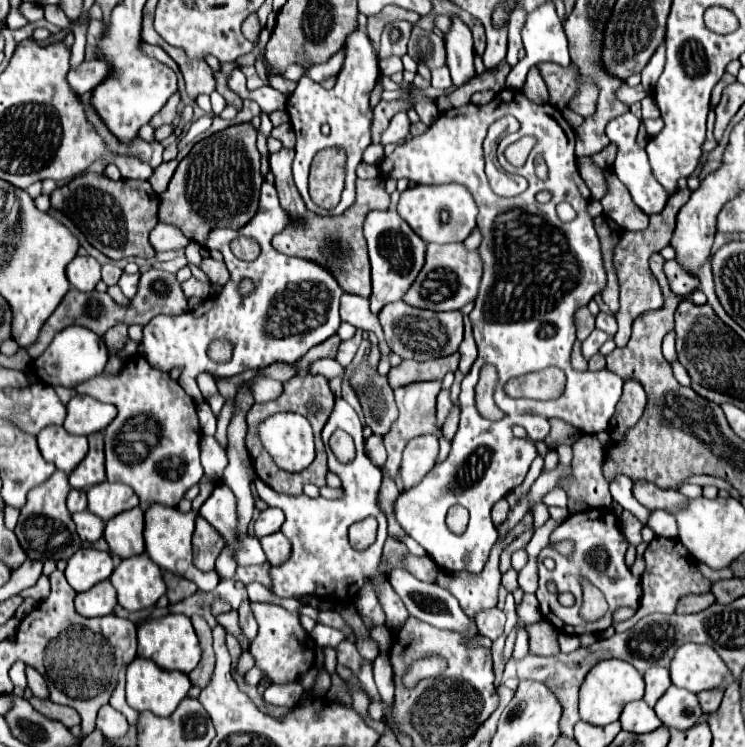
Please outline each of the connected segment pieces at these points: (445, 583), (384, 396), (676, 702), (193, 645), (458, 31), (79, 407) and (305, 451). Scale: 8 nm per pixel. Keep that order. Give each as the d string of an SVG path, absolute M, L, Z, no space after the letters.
M528 511L528 513L522 517L522 521L520 521L512 531L506 533L506 537L504 537L502 541L496 541L496 545L494 545L492 551L490 551L488 563L486 563L486 567L484 567L484 571L482 571L480 575L470 575L468 571L456 571L456 573L440 571L440 573L438 573L436 583L438 583L440 587L446 587L446 589L458 599L462 611L464 611L466 615L470 615L470 619L474 619L478 611L486 611L486 609L490 609L490 607L496 607L496 603L498 603L498 587L500 587L500 577L502 577L502 573L498 571L498 557L500 557L500 553L508 547L508 543L510 543L514 537L522 535L526 529L532 527L532 521L534 521L534 515L532 515L532 511Z
M360 367L352 377L352 387L360 395L364 407L366 425L376 435L386 435L394 421L398 419L398 407L394 403L394 393L386 377L378 375L368 367Z
M674 685L670 687L670 691L666 691L666 695L662 695L662 699L656 703L654 711L666 727L670 727L670 729L674 727L674 729L682 729L682 731L690 729L702 715L696 695L686 689L678 689Z
M170 613L166 617L142 623L138 627L138 655L152 659L164 669L178 669L182 673L190 673L200 661L200 645L190 619L186 615Z
M452 17L452 29L446 35L446 53L448 53L446 65L452 73L452 83L456 87L462 87L476 75L476 71L474 71L472 33L458 17Z
M74 395L70 399L70 403L66 405L66 409L68 409L68 415L66 415L66 421L64 421L64 429L72 435L92 435L92 433L104 431L112 423L112 419L116 417L114 405L102 403L94 397L88 397L88 395Z
M276 413L264 419L256 427L256 435L266 453L284 471L302 471L314 461L312 427L298 413Z

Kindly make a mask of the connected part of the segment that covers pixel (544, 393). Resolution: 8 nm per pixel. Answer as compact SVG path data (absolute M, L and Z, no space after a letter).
M548 367L536 373L510 379L504 385L504 391L510 397L556 399L564 391L564 373L558 367Z

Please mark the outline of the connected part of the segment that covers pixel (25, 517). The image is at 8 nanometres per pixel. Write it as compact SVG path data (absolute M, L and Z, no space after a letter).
M56 471L50 479L46 479L42 485L34 487L28 493L26 505L20 509L20 521L14 529L22 549L30 559L46 561L46 559L70 559L80 549L80 537L76 533L74 521L70 517L70 511L66 509L66 497L70 491L68 475L62 471Z

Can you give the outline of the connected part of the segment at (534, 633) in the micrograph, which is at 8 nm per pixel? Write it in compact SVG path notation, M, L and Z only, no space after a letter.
M540 621L528 627L528 635L530 635L530 653L534 655L558 655L560 647L558 647L558 631L552 623L548 621Z

